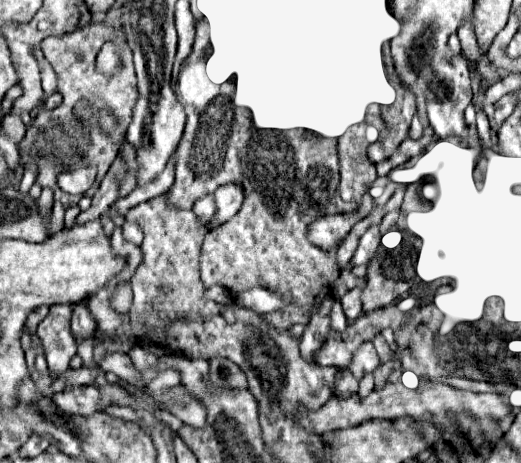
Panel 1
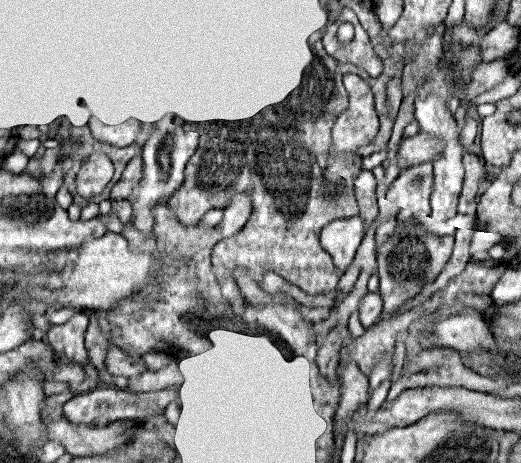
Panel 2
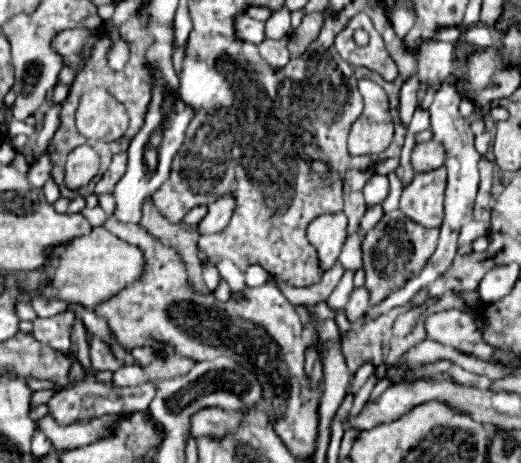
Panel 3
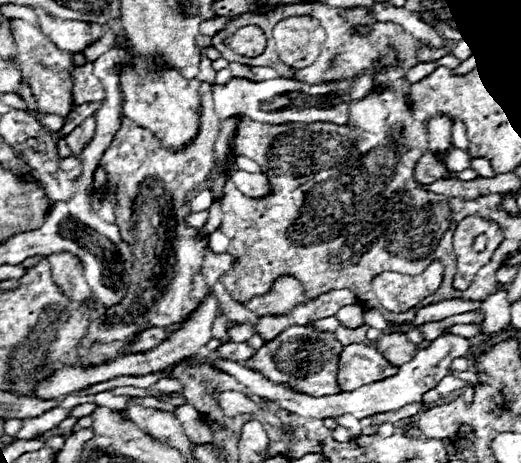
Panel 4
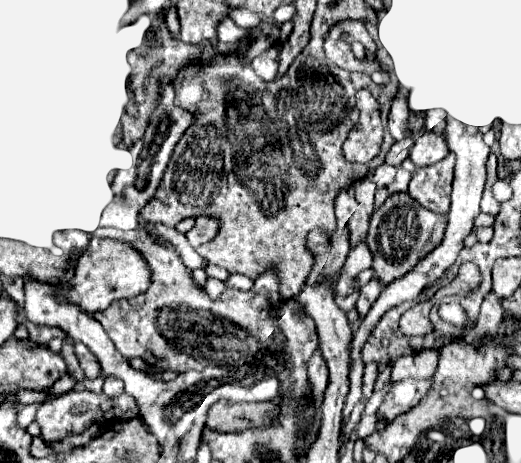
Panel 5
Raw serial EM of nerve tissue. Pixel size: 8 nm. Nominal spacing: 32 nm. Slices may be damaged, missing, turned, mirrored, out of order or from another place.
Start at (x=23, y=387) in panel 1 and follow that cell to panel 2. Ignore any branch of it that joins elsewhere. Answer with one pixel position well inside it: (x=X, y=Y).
(x=49, y=415)

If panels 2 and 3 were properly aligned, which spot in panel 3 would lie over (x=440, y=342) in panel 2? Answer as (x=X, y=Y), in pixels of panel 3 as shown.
(x=426, y=336)

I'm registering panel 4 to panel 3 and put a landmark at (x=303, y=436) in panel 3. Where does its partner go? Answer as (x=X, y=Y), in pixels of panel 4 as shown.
(x=92, y=356)

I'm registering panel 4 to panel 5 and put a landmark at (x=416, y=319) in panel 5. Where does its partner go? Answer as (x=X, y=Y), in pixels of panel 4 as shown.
(x=234, y=406)

